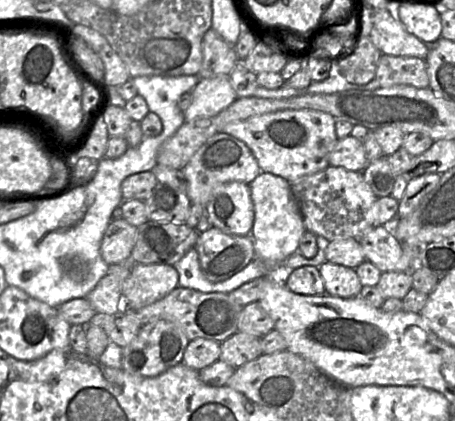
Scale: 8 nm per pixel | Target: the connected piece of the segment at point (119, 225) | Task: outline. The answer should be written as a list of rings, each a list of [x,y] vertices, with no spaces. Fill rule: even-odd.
[[[122,217],[110,222],[100,245],[101,256],[109,266],[130,261],[137,228]]]

